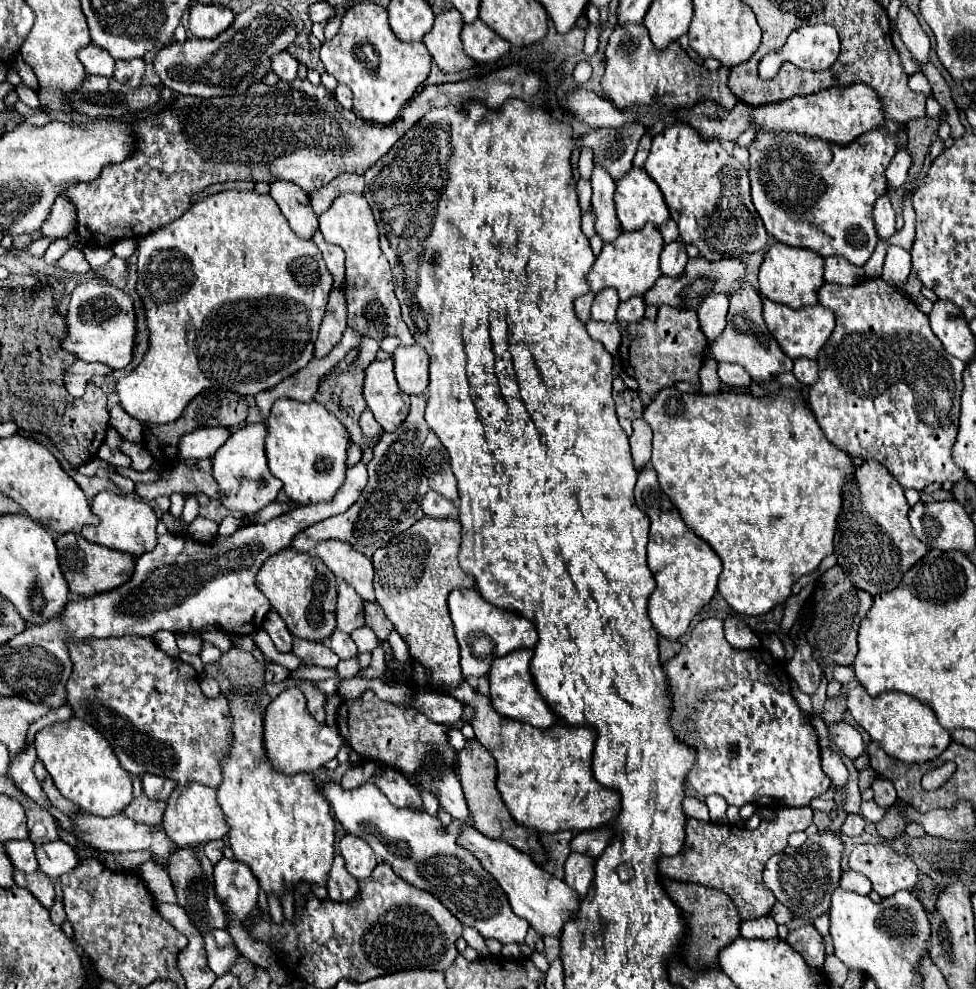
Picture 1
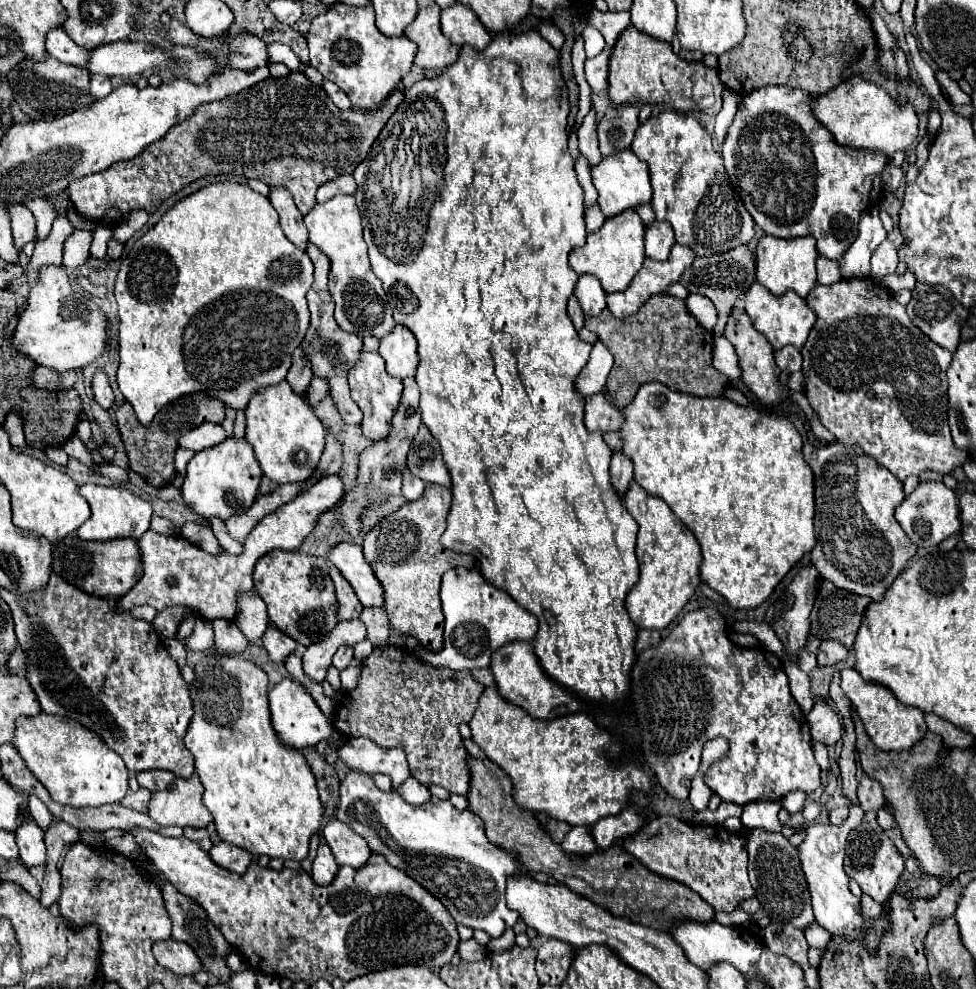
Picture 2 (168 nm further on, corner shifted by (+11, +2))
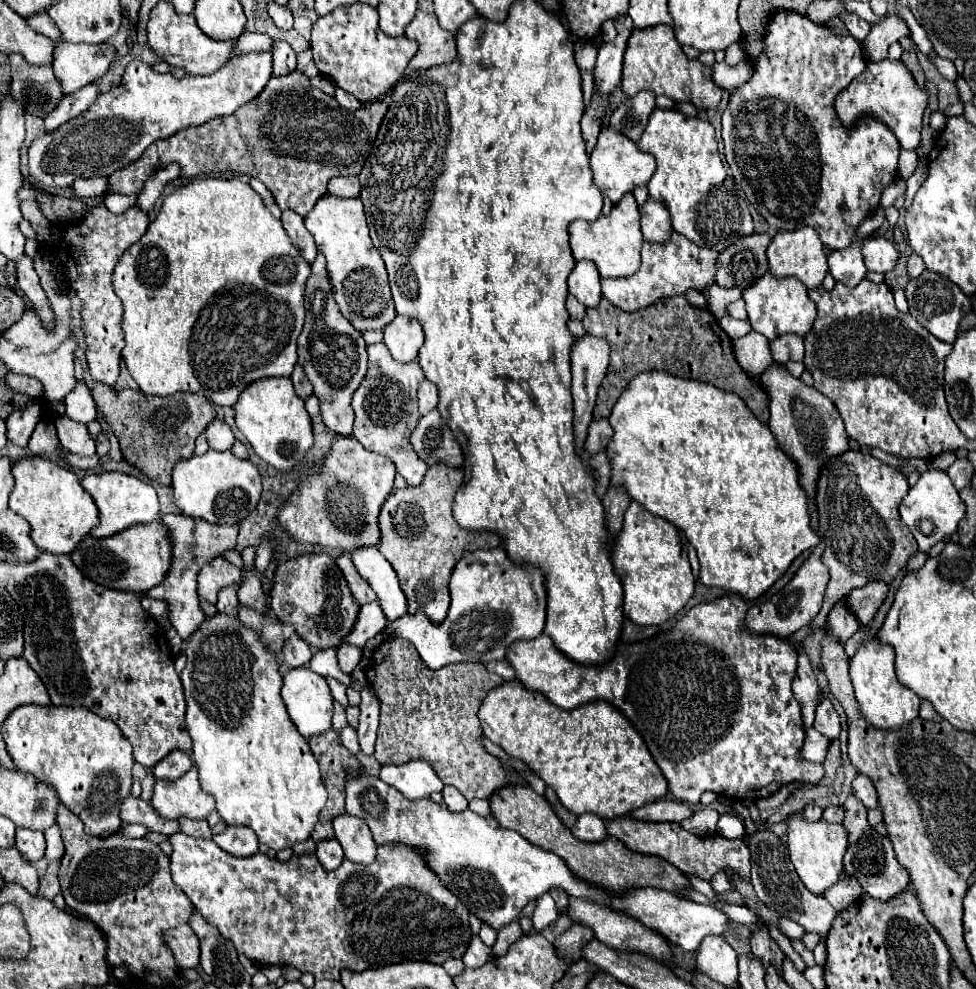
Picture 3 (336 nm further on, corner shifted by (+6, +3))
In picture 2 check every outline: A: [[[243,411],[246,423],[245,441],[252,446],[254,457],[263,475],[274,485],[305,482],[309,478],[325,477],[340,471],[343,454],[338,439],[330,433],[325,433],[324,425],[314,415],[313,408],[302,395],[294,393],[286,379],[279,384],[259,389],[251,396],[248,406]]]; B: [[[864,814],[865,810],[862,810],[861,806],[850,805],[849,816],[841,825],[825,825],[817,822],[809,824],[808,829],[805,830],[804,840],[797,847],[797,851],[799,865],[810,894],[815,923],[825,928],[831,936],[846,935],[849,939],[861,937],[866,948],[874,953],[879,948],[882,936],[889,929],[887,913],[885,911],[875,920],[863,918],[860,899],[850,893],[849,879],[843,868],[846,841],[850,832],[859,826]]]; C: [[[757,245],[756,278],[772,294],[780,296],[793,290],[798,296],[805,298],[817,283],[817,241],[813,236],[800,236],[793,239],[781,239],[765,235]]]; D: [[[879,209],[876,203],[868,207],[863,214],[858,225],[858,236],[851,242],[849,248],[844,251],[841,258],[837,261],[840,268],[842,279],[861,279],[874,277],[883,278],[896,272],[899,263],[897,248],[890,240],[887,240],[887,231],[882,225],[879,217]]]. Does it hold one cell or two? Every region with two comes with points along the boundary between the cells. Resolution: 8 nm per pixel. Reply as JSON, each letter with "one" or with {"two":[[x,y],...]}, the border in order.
{"A":{"two":[[326,434],[324,436],[323,451],[309,477]]},"B":"one","C":"one","D":{"two":[[886,240],[871,253],[871,276]]}}

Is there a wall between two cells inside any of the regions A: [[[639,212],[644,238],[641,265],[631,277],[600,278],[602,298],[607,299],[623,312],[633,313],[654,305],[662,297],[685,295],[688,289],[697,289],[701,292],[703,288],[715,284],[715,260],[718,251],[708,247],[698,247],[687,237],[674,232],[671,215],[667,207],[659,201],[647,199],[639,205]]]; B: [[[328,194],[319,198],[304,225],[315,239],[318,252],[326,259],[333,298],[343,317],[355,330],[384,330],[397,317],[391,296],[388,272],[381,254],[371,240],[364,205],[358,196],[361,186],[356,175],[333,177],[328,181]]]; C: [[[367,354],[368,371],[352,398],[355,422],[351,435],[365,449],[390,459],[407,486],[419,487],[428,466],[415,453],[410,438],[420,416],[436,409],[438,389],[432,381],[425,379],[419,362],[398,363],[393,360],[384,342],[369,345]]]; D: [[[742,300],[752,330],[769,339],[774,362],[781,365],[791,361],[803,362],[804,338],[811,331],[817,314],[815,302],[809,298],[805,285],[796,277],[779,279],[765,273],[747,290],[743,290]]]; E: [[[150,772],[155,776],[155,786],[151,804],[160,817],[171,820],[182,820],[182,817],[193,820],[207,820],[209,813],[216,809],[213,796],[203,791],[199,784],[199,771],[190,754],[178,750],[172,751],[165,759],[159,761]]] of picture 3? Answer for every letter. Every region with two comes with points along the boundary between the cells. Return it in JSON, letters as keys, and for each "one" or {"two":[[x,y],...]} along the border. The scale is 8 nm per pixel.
{"A":{"two":[[673,231],[665,242],[644,242]]},"B":{"two":[[328,194],[343,196],[357,197]]},"C":{"two":[[424,378],[418,384],[416,391],[419,416]]},"D":{"two":[[803,338],[789,332],[777,336],[770,342]]},"E":{"two":[[194,764],[176,779],[156,780]]}}

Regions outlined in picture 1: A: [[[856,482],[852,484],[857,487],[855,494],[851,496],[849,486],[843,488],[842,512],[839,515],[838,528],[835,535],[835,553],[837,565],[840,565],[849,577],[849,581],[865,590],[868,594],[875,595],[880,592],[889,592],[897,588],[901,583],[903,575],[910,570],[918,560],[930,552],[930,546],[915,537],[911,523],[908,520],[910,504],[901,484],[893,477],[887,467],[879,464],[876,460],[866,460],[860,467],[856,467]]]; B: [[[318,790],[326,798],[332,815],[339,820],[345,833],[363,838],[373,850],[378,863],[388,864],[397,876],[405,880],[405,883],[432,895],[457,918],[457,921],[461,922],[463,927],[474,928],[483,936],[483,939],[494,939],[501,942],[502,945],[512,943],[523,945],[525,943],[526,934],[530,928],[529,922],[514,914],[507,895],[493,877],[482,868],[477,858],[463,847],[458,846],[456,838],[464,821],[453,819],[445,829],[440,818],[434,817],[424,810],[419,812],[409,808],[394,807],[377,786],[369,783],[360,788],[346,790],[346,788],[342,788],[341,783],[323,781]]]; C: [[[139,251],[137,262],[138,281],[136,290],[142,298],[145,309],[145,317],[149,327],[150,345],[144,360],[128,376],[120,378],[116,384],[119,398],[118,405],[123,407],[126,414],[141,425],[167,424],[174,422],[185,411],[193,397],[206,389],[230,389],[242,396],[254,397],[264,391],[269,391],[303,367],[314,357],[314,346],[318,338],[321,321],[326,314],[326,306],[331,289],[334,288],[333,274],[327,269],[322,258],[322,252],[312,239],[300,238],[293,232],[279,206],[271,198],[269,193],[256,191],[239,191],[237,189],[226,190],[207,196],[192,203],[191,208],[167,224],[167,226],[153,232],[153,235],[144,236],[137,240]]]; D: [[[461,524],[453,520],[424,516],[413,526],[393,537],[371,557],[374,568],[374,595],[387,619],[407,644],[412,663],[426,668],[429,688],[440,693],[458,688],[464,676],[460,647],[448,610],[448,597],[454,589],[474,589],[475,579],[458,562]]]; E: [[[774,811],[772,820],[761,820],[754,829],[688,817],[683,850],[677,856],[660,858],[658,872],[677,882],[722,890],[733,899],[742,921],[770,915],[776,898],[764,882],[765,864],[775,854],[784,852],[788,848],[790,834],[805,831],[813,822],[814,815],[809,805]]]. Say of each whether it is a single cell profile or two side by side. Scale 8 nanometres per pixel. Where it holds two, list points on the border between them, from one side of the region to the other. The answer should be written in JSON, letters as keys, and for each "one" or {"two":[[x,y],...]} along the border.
{"A":"one","B":"one","C":"one","D":"one","E":"one"}

